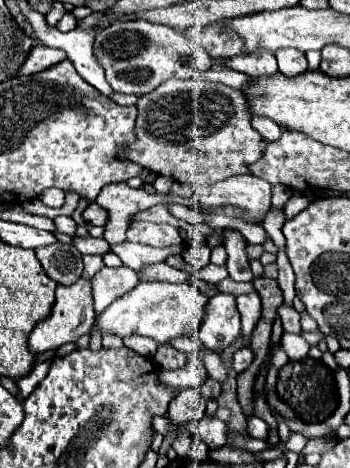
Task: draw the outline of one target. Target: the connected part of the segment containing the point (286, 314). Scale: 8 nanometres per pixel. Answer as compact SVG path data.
M282 303L282 305L280 305L280 321L282 321L284 331L302 333L302 329L300 329L300 313L298 313L294 307Z

